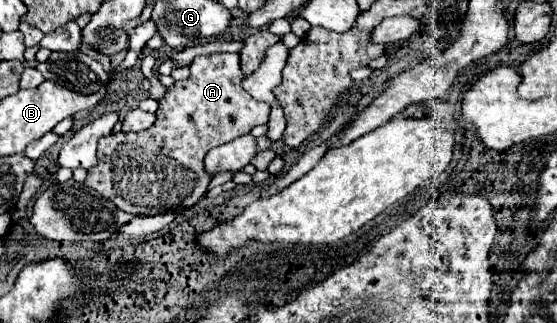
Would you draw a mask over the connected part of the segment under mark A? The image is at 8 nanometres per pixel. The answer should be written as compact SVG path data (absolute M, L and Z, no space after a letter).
M212 54L198 56L190 64L190 78L176 82L174 88L166 92L166 96L158 102L156 122L150 130L144 132L116 132L98 140L98 162L88 170L86 184L100 192L104 198L114 202L120 210L130 214L152 216L160 212L172 212L176 208L190 208L204 194L212 176L202 168L202 160L208 150L226 144L234 138L248 134L254 126L266 124L270 116L270 104L254 100L242 88L242 70L238 64L238 54Z

